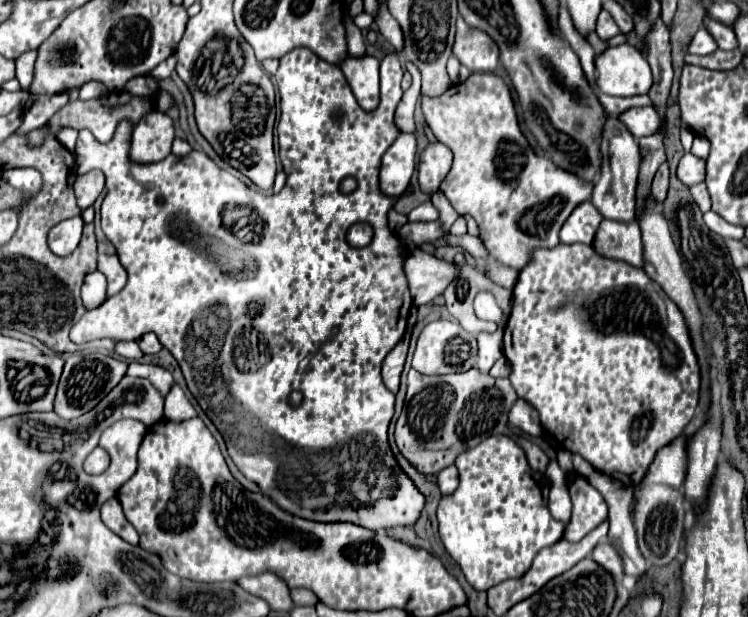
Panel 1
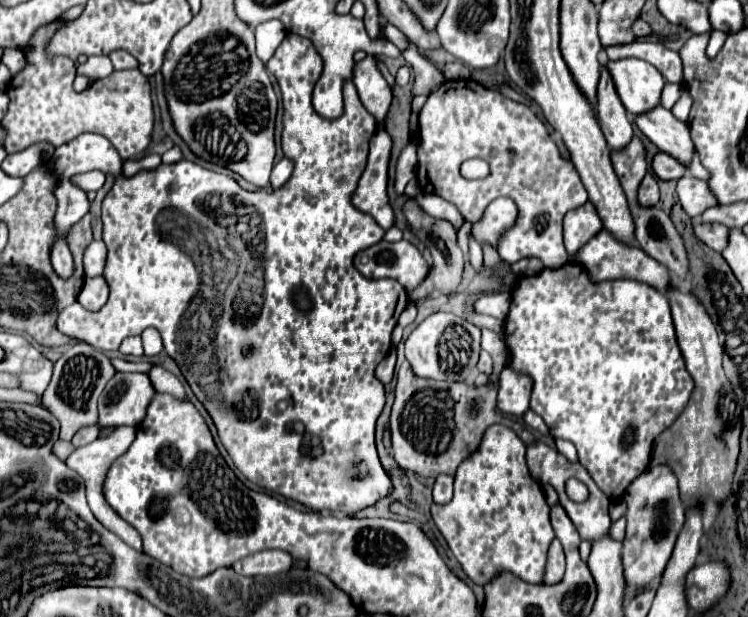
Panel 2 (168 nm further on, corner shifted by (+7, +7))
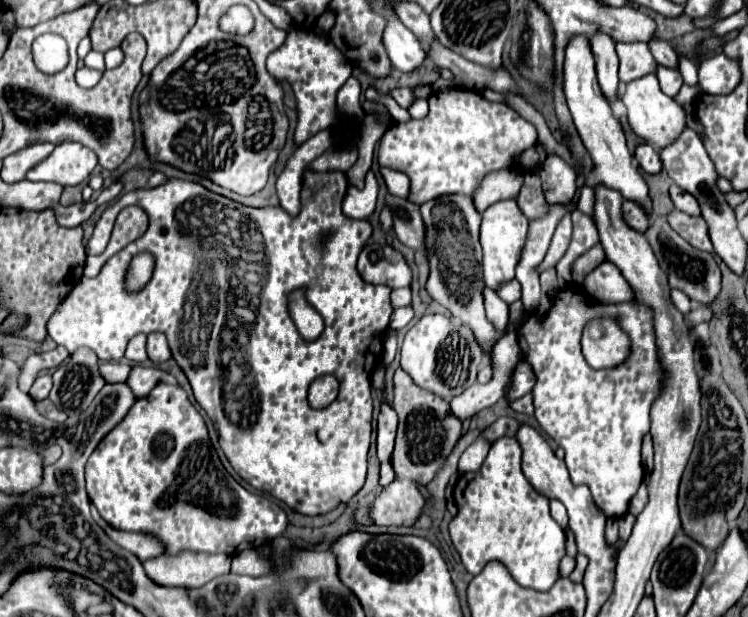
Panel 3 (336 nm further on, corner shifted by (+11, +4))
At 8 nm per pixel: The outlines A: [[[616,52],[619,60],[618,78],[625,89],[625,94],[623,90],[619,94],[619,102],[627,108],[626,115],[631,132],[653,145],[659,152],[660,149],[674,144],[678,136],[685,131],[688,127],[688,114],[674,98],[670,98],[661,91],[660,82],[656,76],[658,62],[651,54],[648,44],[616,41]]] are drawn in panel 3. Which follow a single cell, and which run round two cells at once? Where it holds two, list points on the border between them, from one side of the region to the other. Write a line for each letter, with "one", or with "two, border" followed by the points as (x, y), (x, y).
A: two, border (655, 74), (650, 73), (635, 78), (624, 86)

